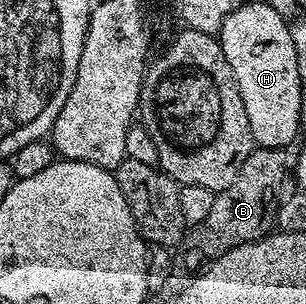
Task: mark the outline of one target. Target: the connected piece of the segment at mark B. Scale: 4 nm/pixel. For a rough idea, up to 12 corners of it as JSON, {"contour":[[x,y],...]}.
{"contour":[[256,146],[173,255],[198,272],[272,234],[289,159]]}

